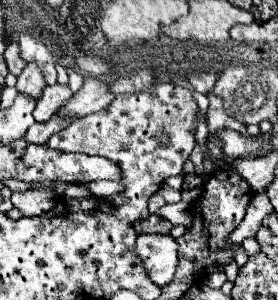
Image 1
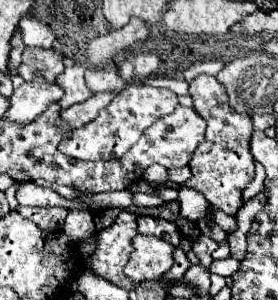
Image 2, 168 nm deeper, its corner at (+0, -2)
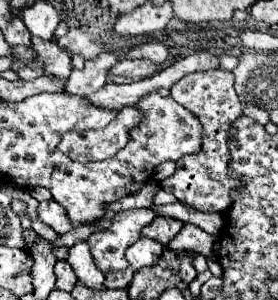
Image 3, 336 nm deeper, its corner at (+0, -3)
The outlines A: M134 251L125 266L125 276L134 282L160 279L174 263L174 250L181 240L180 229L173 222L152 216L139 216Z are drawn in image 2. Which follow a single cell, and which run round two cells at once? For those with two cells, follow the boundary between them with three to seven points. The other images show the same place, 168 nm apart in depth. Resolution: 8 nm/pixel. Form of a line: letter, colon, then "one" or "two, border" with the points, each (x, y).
A: two, border (138, 233), (155, 235), (165, 239), (174, 247)

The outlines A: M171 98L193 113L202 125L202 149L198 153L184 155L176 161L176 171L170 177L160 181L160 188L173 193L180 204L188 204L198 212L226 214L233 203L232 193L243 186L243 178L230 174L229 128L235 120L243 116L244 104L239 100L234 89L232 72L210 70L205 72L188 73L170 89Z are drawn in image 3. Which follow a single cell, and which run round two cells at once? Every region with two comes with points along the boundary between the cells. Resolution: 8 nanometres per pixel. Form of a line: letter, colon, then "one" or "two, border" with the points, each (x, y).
A: one

